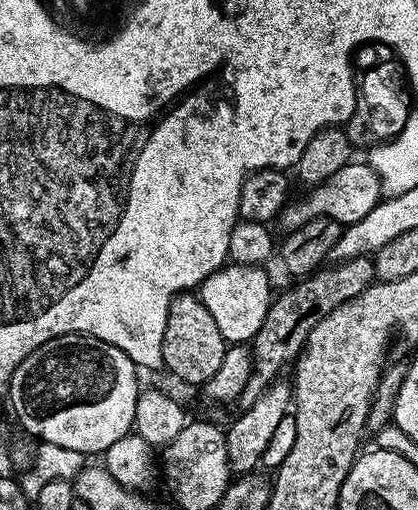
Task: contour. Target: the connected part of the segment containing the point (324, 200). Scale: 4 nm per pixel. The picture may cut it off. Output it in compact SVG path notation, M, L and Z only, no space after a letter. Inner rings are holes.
M352 160L347 166L340 168L340 172L336 172L319 186L309 187L303 198L295 197L287 202L280 215L283 231L289 232L300 228L313 218L331 218L340 224L364 220L364 216L368 216L368 212L372 212L372 208L378 205L383 197L382 182L369 164L358 161Z

